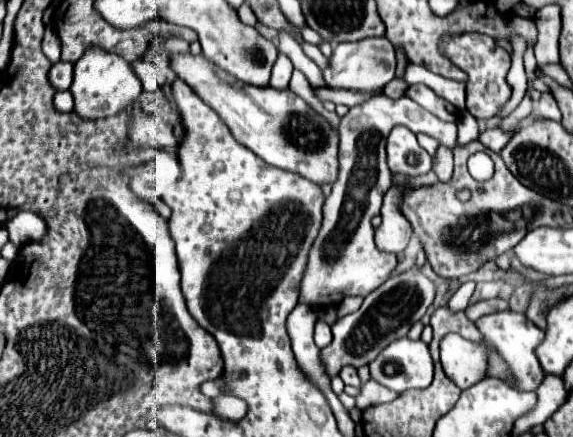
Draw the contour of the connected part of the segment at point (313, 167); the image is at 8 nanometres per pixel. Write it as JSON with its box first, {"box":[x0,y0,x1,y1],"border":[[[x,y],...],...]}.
{"box":[169,54,337,186],"border":[[[175,54],[169,58],[169,66],[177,78],[189,84],[189,88],[193,88],[193,92],[197,92],[197,96],[221,116],[235,140],[239,140],[267,164],[297,172],[319,186],[325,182],[331,184],[337,178],[337,130],[331,128],[321,114],[317,114],[291,90],[257,88],[245,84],[217,68],[201,54]]]}

